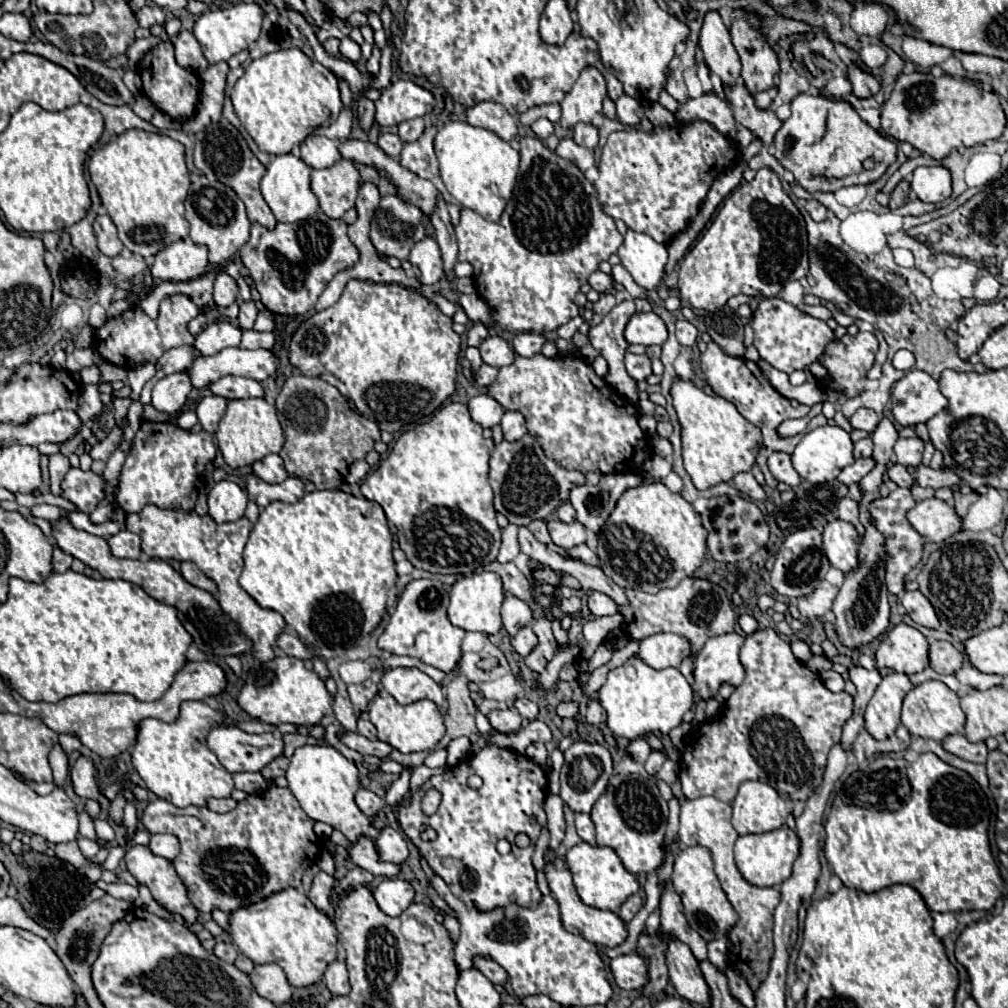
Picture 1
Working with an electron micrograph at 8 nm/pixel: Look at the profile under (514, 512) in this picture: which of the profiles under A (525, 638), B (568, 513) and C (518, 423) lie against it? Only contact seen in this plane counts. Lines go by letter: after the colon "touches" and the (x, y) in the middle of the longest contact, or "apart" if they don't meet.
A: apart
B: touches (559, 506)
C: touches (515, 440)

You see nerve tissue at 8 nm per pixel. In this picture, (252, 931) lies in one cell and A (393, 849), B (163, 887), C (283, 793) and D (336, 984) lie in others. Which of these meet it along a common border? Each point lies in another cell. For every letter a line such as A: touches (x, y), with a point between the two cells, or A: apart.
A: apart
B: apart
C: touches (264, 897)
D: touches (327, 966)

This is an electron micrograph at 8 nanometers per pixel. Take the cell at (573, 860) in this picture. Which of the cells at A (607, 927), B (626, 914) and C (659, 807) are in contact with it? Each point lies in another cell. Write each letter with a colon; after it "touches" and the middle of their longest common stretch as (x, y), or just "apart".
A: touches (580, 897)
B: touches (626, 898)
C: touches (618, 858)

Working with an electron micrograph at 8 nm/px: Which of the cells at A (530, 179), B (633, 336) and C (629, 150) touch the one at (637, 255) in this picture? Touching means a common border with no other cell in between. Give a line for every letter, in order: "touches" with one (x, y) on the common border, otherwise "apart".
A: touches (620, 245)
B: apart
C: touches (646, 234)

